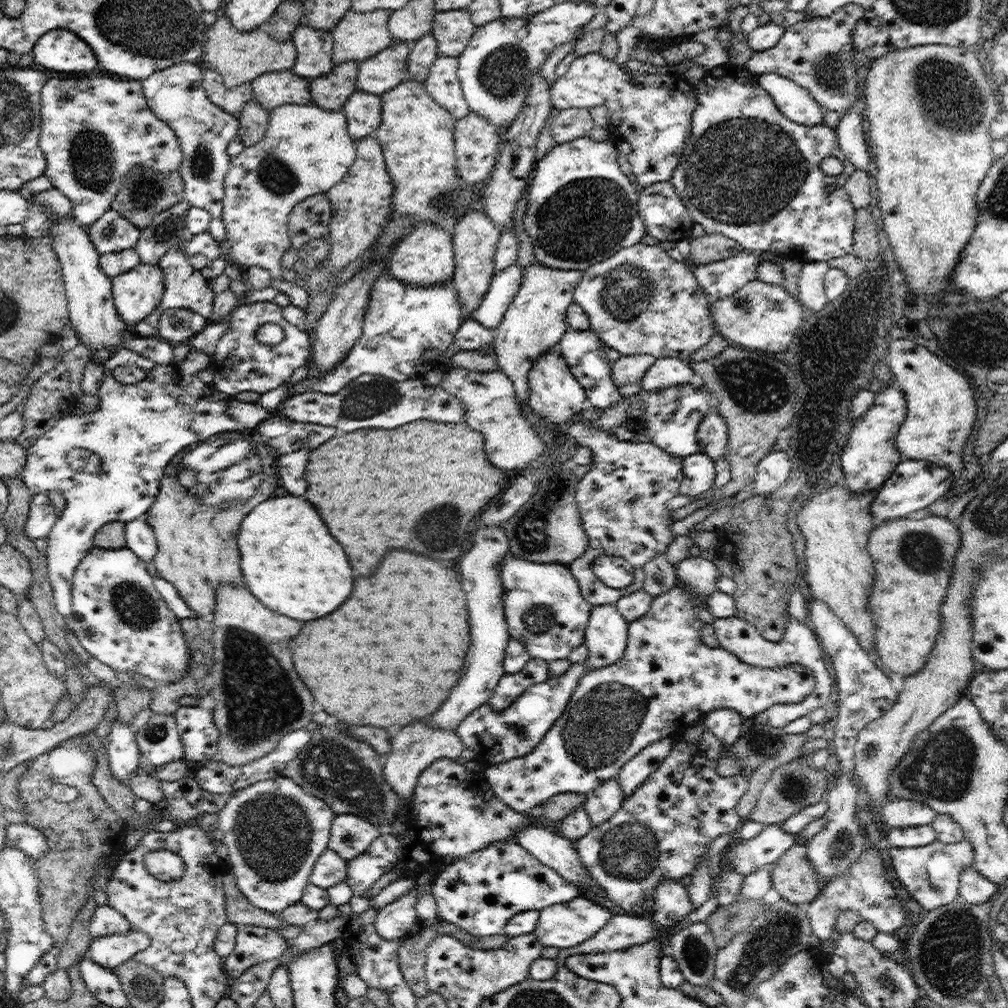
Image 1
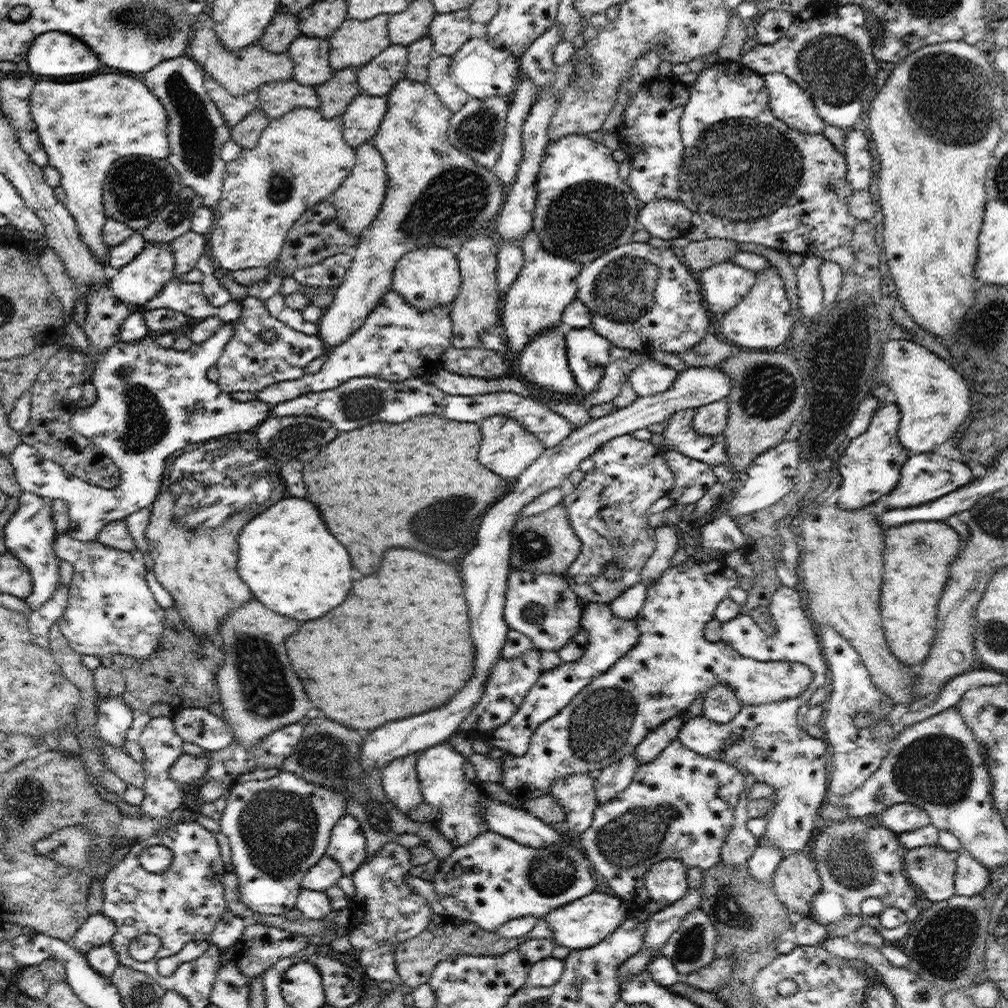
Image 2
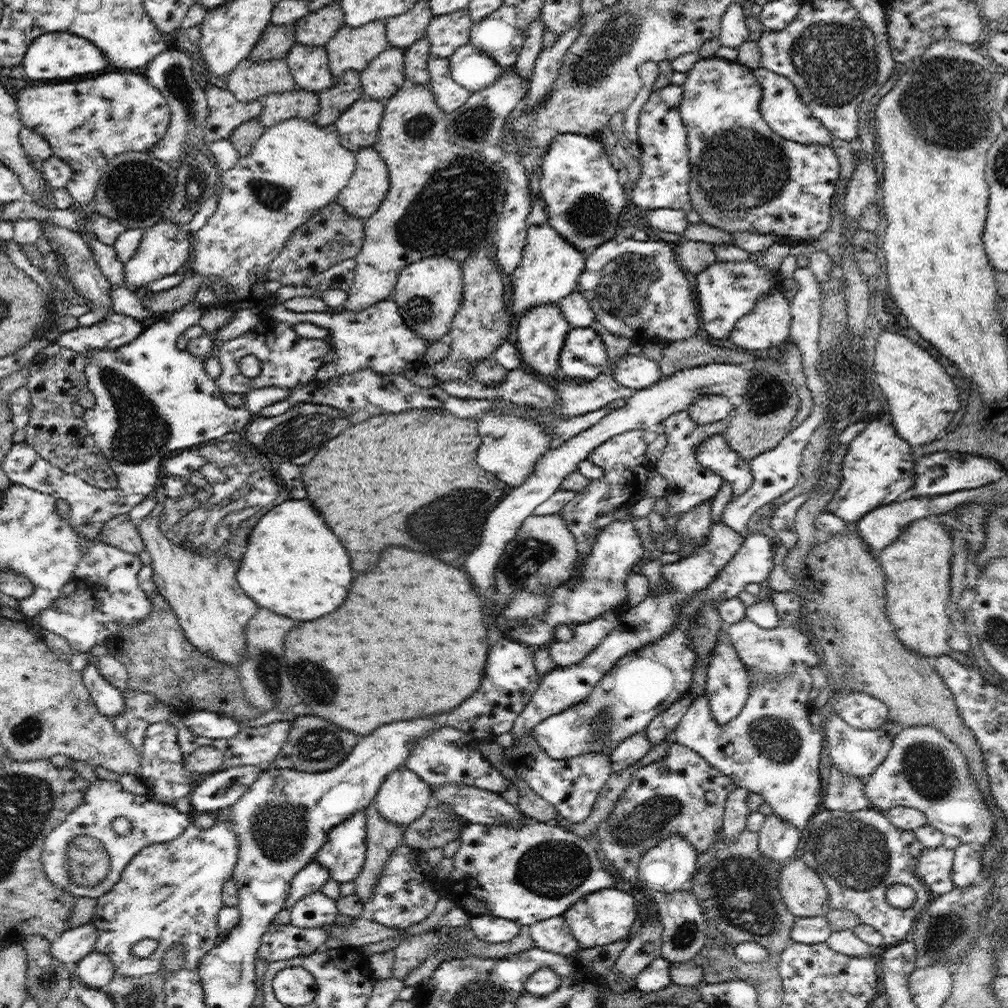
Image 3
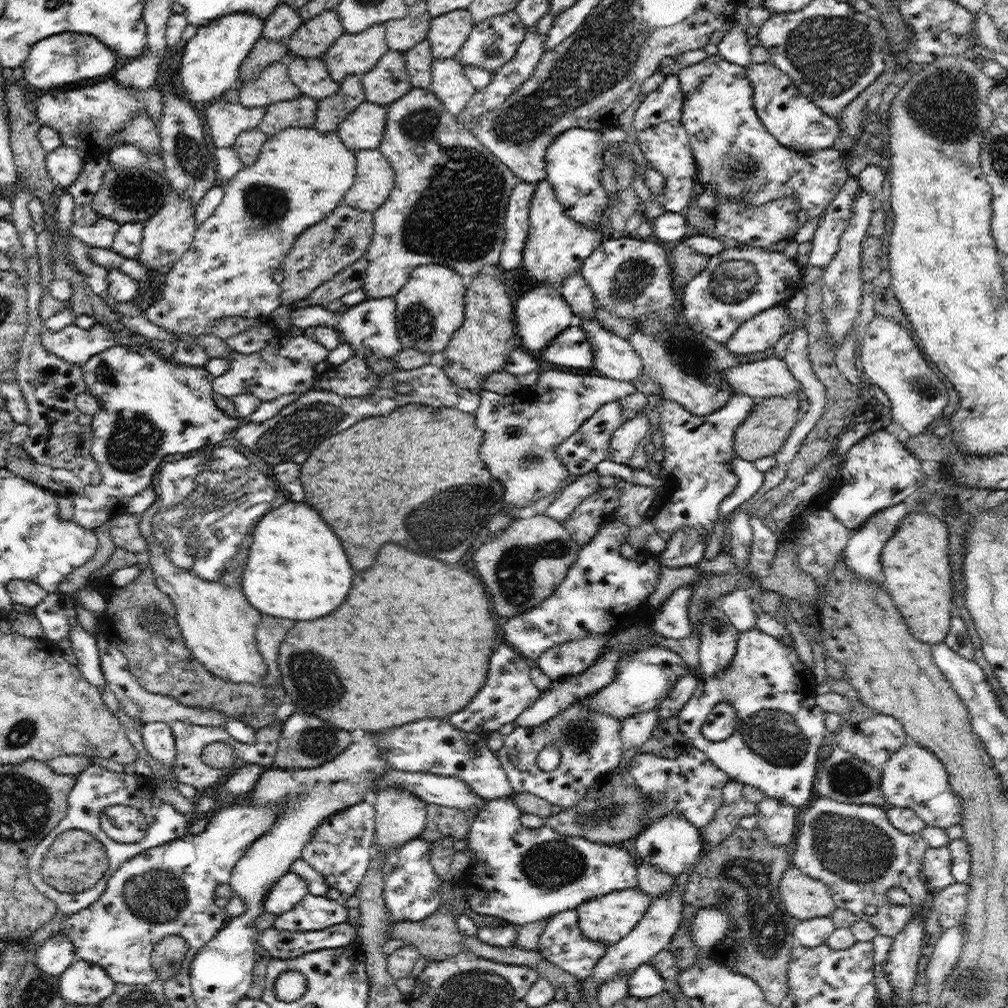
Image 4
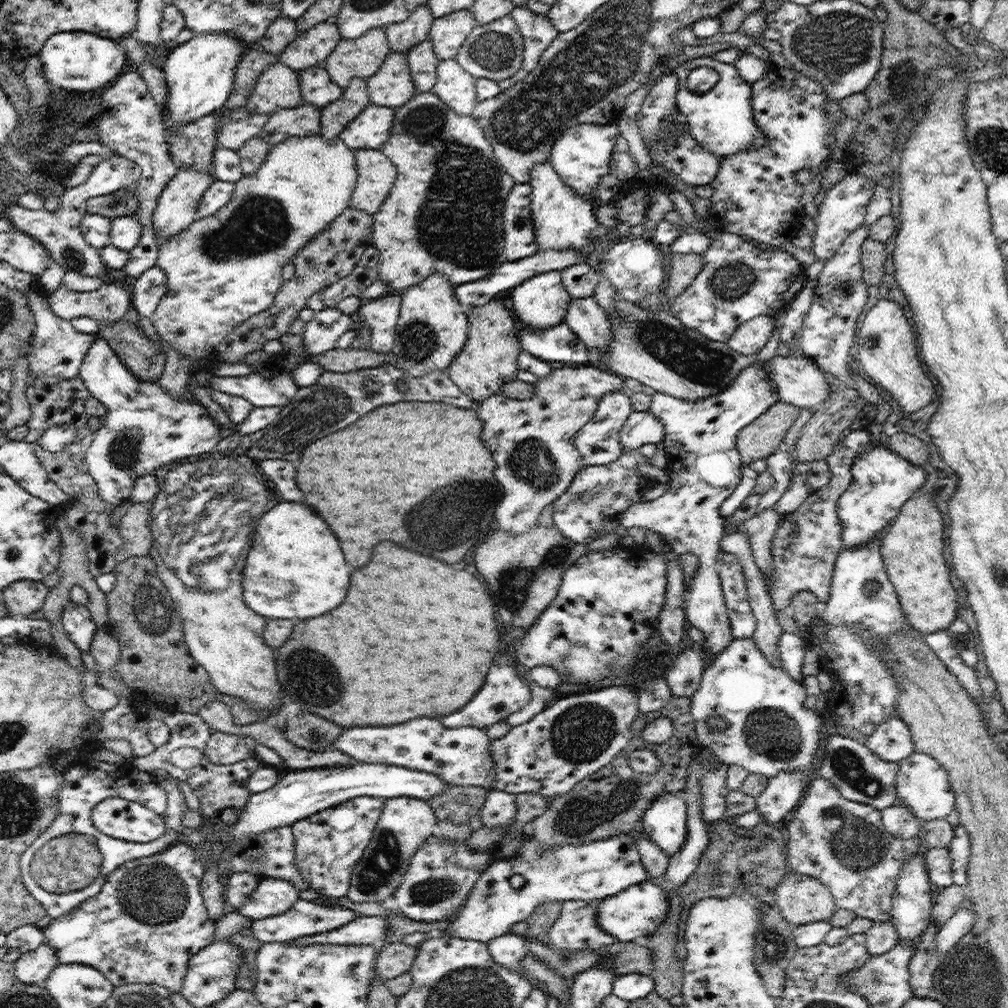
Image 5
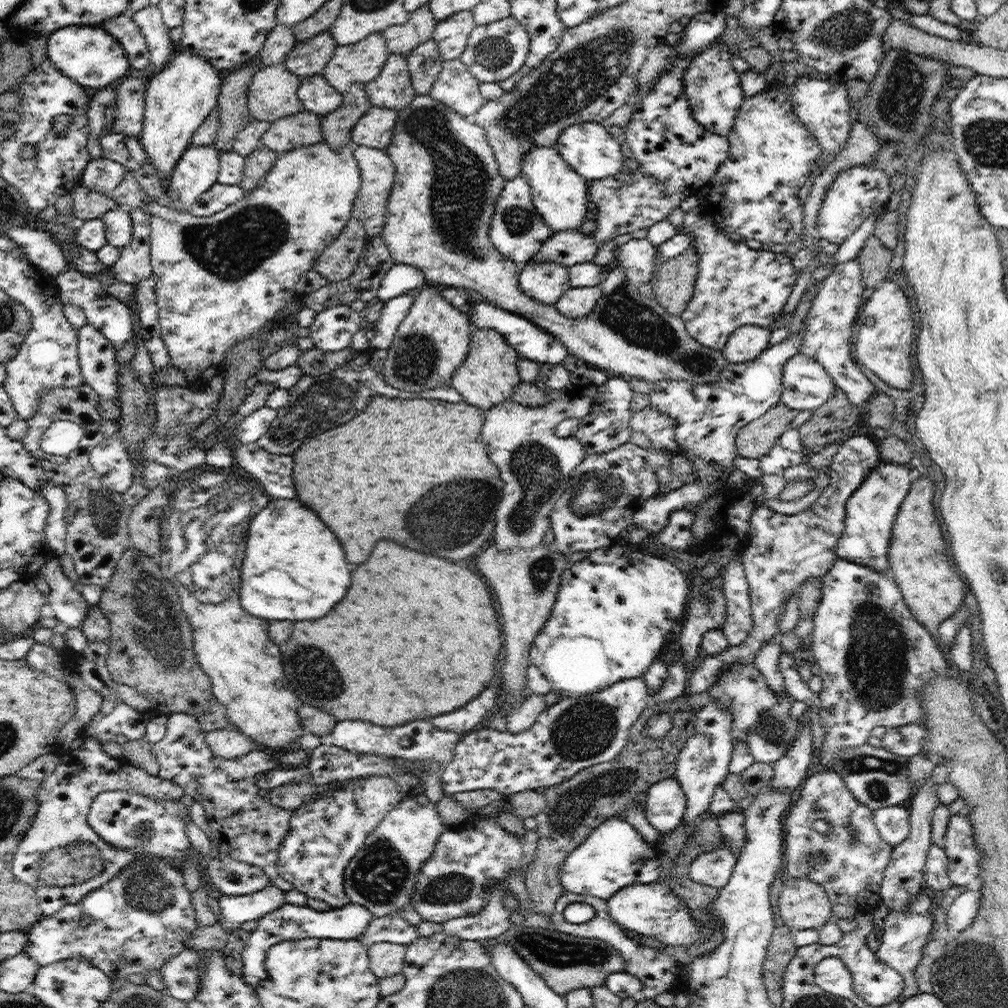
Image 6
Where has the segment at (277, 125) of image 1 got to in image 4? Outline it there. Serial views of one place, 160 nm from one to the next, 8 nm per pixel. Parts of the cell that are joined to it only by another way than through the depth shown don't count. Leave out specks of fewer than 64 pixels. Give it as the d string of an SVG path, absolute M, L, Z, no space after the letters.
M291 126L290 128L281 130L278 134L267 137L256 162L253 162L250 166L243 166L243 169L237 172L236 176L221 183L224 191L222 202L216 207L210 218L197 225L192 245L190 245L190 249L182 256L182 259L165 271L165 286L162 290L162 299L154 301L144 312L146 318L150 322L157 324L158 327L170 331L174 336L186 335L188 338L192 338L196 335L211 334L215 323L218 320L222 320L222 318L238 316L247 320L249 318L270 316L279 307L281 291L280 286L274 281L273 275L277 269L281 268L284 258L287 258L288 252L290 252L294 245L295 238L298 238L309 226L320 222L320 220L326 215L329 215L338 205L342 204L344 195L354 184L355 166L356 157L354 151L350 150L342 142L337 131L322 134L313 126L308 128Z

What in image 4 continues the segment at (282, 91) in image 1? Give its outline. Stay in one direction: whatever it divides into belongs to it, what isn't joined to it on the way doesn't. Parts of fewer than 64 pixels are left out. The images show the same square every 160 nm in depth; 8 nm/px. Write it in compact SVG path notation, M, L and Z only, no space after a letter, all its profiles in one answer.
M305 94L291 101L273 102L257 126L268 137L291 126L312 127L317 117L317 100Z

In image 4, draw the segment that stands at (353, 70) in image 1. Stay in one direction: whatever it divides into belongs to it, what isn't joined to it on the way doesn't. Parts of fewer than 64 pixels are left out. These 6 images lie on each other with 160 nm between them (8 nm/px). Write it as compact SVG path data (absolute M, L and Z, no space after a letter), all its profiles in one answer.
M348 75L331 97L317 101L317 117L313 127L322 134L336 131L338 125L365 101L365 90L357 75Z

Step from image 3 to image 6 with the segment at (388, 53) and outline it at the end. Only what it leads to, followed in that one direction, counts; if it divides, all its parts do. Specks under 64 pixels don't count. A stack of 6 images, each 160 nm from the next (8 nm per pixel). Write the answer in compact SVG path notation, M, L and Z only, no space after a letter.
M392 53L380 74L365 83L365 91L374 106L397 111L410 106L417 92L411 83L407 57Z

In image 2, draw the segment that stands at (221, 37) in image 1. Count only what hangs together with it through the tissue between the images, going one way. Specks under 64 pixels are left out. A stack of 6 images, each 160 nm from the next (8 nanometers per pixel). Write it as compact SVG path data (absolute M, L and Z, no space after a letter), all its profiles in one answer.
M200 25L200 28L192 35L186 47L186 55L199 63L208 73L209 77L217 80L224 88L234 96L240 96L250 91L259 90L264 83L272 81L284 81L293 78L294 61L287 52L273 53L262 48L260 41L244 50L235 53L227 51L218 35L210 25Z

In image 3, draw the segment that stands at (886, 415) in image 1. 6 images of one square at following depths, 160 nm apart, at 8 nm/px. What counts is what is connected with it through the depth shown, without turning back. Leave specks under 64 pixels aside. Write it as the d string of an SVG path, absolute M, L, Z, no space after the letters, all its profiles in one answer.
M882 416L868 423L848 445L841 466L841 485L825 510L846 524L856 525L871 510L892 503L914 486L914 454L914 448L900 438L889 417Z

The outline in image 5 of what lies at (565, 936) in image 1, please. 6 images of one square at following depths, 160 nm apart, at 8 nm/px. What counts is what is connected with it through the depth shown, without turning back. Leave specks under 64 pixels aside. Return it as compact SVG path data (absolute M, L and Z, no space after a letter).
M646 880L597 903L597 923L604 932L611 934L617 941L643 941L659 927L666 918L668 909L669 901L662 887Z

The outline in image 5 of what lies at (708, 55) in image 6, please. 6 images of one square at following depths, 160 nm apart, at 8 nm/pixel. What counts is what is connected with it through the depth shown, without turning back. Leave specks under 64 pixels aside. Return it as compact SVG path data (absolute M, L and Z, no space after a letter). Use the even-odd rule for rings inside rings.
M701 56L680 63L673 70L679 80L679 89L676 93L678 110L685 116L690 134L696 139L697 144L708 152L715 154L720 162L727 156L743 152L749 148L764 149L767 136L757 128L752 110L751 84L748 84L740 75L739 70L729 63L722 63L711 56ZM710 66L716 70L720 80L705 93L693 93L687 87L686 78L694 68Z

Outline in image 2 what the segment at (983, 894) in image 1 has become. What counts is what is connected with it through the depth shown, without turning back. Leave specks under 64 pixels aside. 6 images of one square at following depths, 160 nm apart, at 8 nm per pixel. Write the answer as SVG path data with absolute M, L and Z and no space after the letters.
M964 847L959 850L954 873L955 894L974 896L987 889L990 882L989 870L976 861Z

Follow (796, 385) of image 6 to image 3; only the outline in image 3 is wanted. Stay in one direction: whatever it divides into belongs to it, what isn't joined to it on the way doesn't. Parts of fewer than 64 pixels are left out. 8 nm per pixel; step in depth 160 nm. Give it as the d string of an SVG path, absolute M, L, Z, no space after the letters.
M718 362L675 372L666 380L660 380L646 389L636 391L624 406L614 409L614 411L610 410L600 422L588 430L583 430L556 448L548 449L534 465L532 474L520 486L510 488L498 506L492 510L492 514L488 516L486 528L484 528L484 542L480 540L480 544L468 556L468 574L472 574L470 578L476 584L476 588L480 590L480 594L484 594L488 598L486 606L494 604L492 594L496 590L494 590L494 576L492 574L496 572L499 558L507 547L507 542L516 536L524 521L533 514L534 509L548 500L560 488L564 479L572 474L572 471L578 469L578 463L588 459L590 453L598 448L598 445L604 444L617 434L630 430L654 429L675 412L687 410L700 395L722 395L729 398L730 402L737 407L743 401L745 392L748 392L748 384L754 378L754 373L755 365L753 364L738 365Z

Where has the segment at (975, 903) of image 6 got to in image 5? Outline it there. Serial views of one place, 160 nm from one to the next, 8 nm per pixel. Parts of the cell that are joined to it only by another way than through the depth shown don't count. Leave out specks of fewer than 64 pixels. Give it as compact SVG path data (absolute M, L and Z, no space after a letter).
M968 905L961 906L951 919L948 919L936 935L936 946L939 954L950 952L960 939L972 930L975 913Z

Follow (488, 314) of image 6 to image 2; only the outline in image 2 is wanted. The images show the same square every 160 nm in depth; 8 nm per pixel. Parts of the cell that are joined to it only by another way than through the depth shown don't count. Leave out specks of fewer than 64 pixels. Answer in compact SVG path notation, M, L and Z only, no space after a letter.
M592 328L572 329L565 334L570 370L582 394L594 393L612 360L612 344Z

